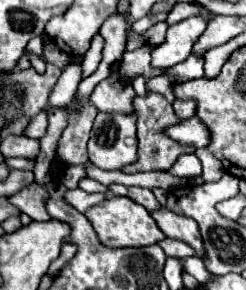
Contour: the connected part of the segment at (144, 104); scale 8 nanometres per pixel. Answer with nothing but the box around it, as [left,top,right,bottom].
[122,93,194,173]

